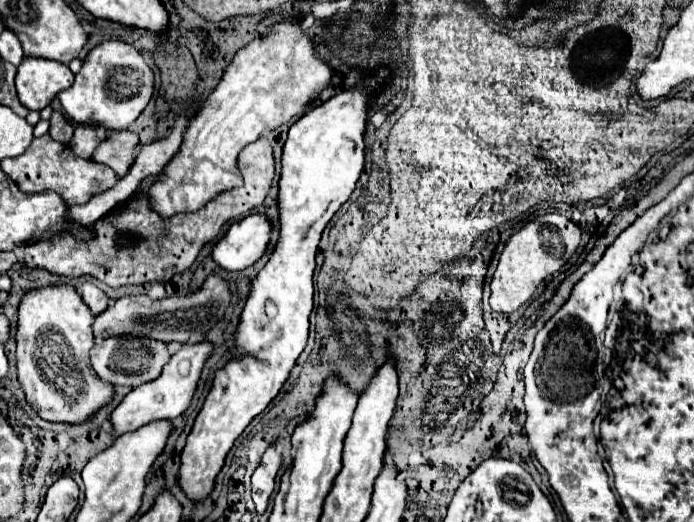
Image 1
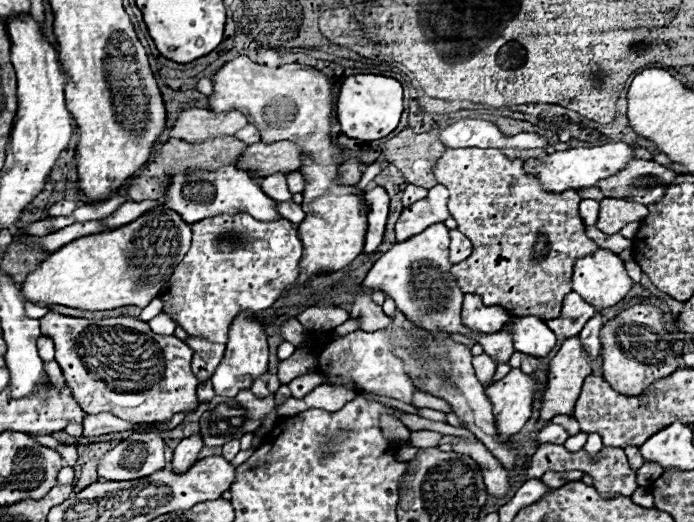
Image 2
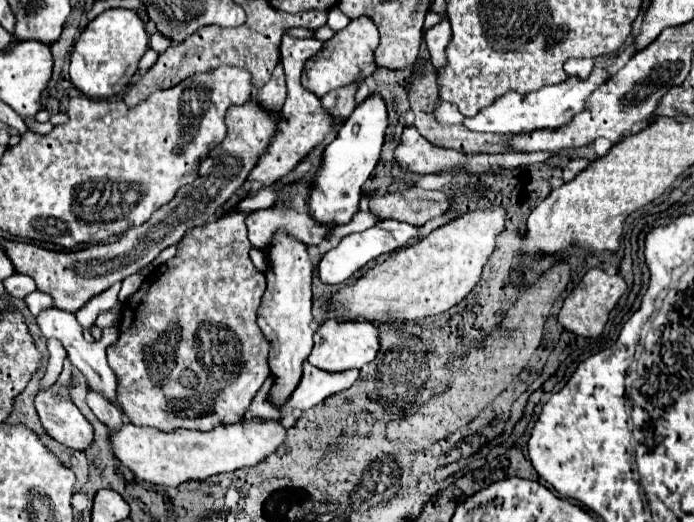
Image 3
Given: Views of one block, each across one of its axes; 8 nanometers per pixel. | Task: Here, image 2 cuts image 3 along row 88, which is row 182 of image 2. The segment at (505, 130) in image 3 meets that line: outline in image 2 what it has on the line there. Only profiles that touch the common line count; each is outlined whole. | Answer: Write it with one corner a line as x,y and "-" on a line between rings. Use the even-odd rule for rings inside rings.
614,142
614,144
604,144
604,146
594,146
594,148
570,148
564,152
554,152
548,154
546,158
528,158
526,160
526,172
534,172
538,176
538,182
546,192
564,192
566,188
590,188
598,180
604,180
616,172
620,172
634,156
632,156
632,146

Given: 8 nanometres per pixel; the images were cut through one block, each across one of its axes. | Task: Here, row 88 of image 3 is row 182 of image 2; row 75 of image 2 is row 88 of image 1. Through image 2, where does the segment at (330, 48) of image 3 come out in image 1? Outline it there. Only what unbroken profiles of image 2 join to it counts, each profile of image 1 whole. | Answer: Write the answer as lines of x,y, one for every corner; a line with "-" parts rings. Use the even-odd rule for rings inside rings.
284,20
280,24
274,24
264,38
256,38
248,46
238,50
232,64
224,72
220,84
204,102
204,108
190,122
178,156
168,162
158,182
150,186
148,198
152,208
158,210
164,218
170,218
178,212
194,212
202,208
210,198
214,198
214,194
240,186
242,176
236,168
238,152
250,142
254,142
258,136
262,136
264,132
270,132
280,124
286,124
296,114
302,114
308,102
314,100
322,92
322,88
328,86
330,78
332,78
332,70
316,56
310,38
304,36
302,28
294,20

